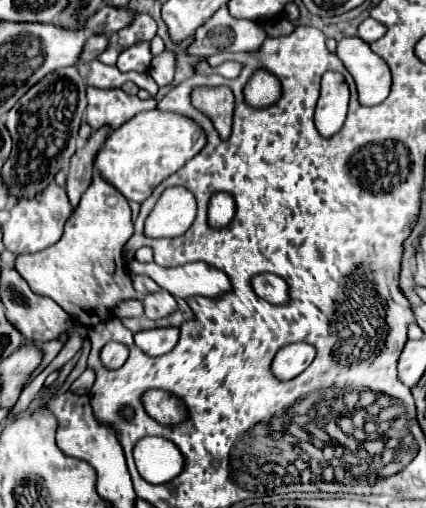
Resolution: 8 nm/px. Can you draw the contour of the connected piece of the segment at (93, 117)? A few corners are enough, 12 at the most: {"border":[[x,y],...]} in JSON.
{"border":[[88,88],[86,124],[120,128],[156,102]]}

